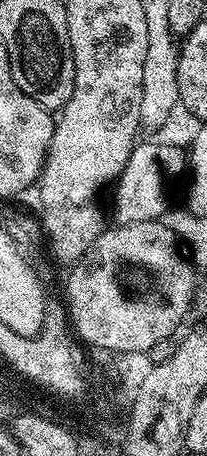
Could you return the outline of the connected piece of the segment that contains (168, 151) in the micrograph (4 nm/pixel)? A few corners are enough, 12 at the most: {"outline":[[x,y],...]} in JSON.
{"outline":[[139,140],[112,189],[120,225],[162,219],[182,147]]}

